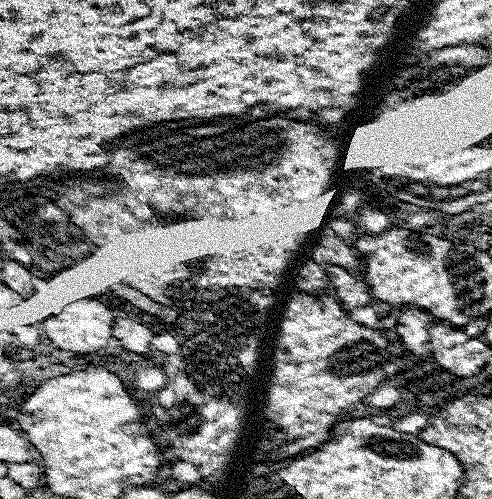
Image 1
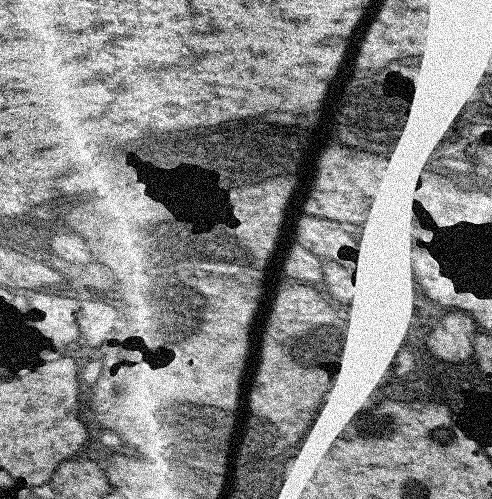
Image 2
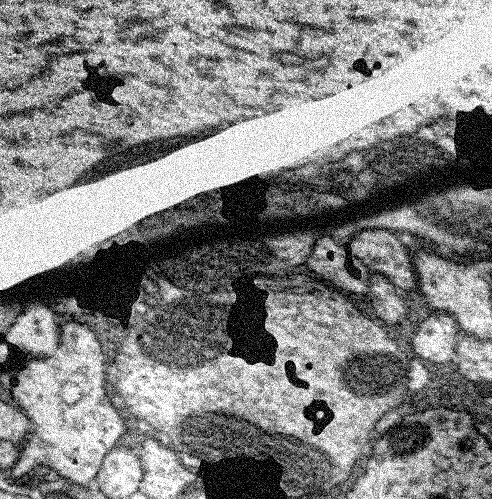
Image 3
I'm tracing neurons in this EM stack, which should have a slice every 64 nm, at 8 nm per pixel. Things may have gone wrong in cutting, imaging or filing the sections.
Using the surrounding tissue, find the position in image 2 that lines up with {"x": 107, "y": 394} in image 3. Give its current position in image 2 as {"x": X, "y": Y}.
{"x": 73, "y": 409}

